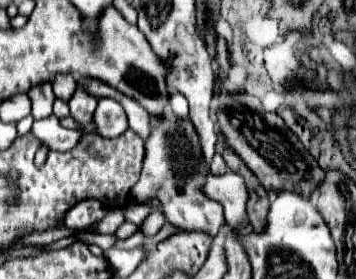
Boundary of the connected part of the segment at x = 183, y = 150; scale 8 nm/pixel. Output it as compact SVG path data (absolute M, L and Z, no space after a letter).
M174 115L162 117L160 127L152 129L146 141L146 155L142 165L142 175L138 183L130 189L134 201L158 199L162 203L166 221L180 231L200 231L216 237L224 221L224 209L220 203L206 199L202 189L202 177L206 177L206 165L202 165L202 151L198 149L198 133L192 121L176 121Z

